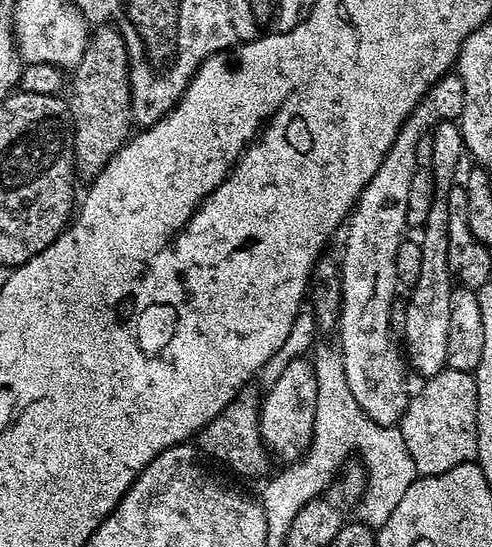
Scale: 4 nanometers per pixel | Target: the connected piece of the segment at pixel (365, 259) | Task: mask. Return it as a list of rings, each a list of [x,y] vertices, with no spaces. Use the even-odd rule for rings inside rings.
[[[451,70],[426,91],[418,105],[410,111],[406,121],[400,126],[388,154],[384,154],[380,170],[376,170],[368,186],[362,188],[362,193],[358,196],[344,228],[346,245],[342,248],[342,260],[340,259],[340,351],[344,362],[344,374],[348,374],[348,390],[352,390],[352,398],[356,398],[356,403],[364,414],[380,426],[397,425],[412,397],[412,389],[406,385],[407,361],[399,345],[394,345],[390,314],[396,308],[394,287],[398,288],[400,284],[394,259],[397,247],[408,232],[408,193],[412,174],[420,167],[416,162],[416,142],[441,120],[461,117],[463,110],[464,82],[459,78],[457,71]]]

